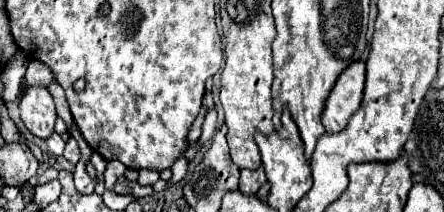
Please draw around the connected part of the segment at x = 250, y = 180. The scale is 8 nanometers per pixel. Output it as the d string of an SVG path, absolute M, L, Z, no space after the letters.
M262 165L256 171L242 171L240 173L240 191L246 195L256 195L260 185L266 181Z

